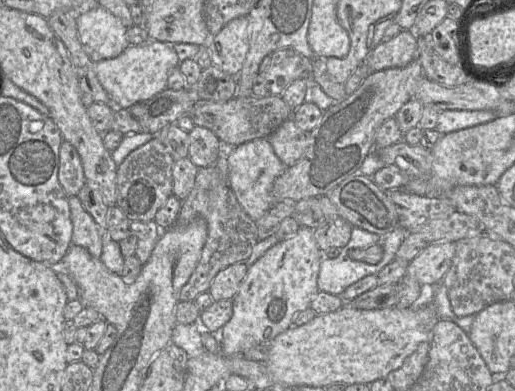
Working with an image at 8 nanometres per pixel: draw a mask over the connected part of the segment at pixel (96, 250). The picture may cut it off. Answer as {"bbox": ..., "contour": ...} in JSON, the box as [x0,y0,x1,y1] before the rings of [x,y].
{"bbox":[68,195,105,259],"contour":[[[77,195],[69,197],[68,202],[73,224],[71,243],[85,248],[93,257],[99,259],[102,254],[105,234],[93,217],[84,209]]]}

